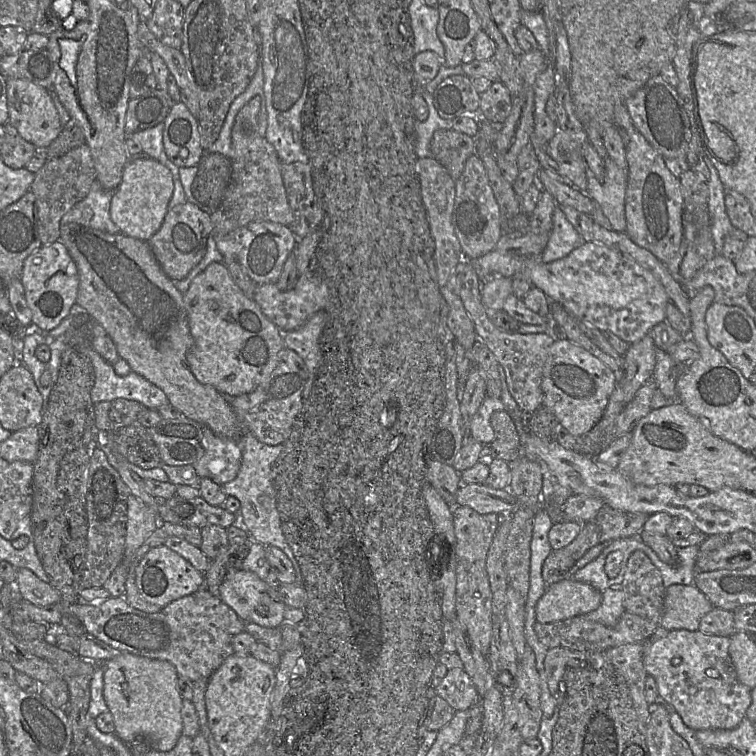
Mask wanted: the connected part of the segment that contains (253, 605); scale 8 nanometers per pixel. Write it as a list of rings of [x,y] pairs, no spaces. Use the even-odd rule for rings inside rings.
[[[241,568],[230,569],[219,587],[218,597],[235,611],[243,622],[251,622],[266,628],[282,627],[284,623],[286,605],[277,591],[254,572]]]

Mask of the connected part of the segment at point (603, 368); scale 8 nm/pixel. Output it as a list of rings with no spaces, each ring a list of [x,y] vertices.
[[[566,337],[555,339],[550,346],[542,371],[542,405],[548,408],[555,415],[558,423],[572,435],[581,436],[600,420],[615,387],[616,377],[614,372],[583,347]]]

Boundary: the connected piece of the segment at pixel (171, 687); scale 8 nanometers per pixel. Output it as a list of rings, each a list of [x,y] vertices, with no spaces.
[[[120,652],[103,662],[103,696],[113,715],[115,735],[124,743],[146,738],[153,750],[172,750],[182,734],[182,697],[177,689],[175,666],[166,660],[150,659]]]

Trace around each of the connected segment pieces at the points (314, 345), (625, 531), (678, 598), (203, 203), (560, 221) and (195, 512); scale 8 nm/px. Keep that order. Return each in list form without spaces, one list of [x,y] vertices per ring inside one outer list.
[[[324,310],[314,313],[299,328],[283,332],[284,347],[296,352],[304,361],[308,378],[305,383],[302,397],[308,398],[317,372],[322,362],[322,350],[320,347],[320,338],[327,322],[327,315]]]
[[[609,506],[603,507],[596,516],[581,523],[579,534],[570,544],[561,549],[552,550],[547,556],[542,566],[542,577],[546,588],[559,581],[572,578],[576,571],[595,560],[610,542],[622,538],[639,537],[649,516],[643,512],[628,512]]]
[[[673,584],[666,588],[659,625],[669,631],[697,631],[702,617],[714,606],[695,585]]]
[[[205,151],[196,166],[179,168],[186,200],[211,214],[223,199],[231,172],[228,156]]]
[[[557,205],[553,214],[553,229],[546,248],[540,254],[540,259],[548,263],[564,258],[584,242],[566,218],[561,206]]]
[[[175,494],[170,499],[160,501],[158,517],[161,523],[171,523],[187,528],[217,525],[225,529],[238,524],[237,515],[230,513],[222,506],[210,505],[201,496],[183,498]]]

